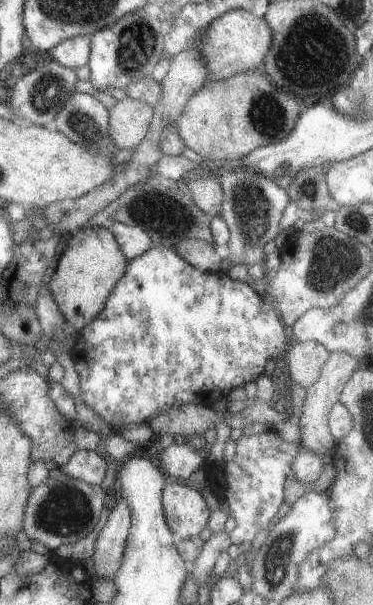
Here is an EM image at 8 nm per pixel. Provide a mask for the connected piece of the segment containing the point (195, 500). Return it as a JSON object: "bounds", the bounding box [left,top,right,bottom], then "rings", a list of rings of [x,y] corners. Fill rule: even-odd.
{"bounds":[162,483,209,541],"rings":[[[168,483],[162,491],[167,525],[176,541],[199,536],[208,525],[209,507],[200,490],[181,483]]]}

